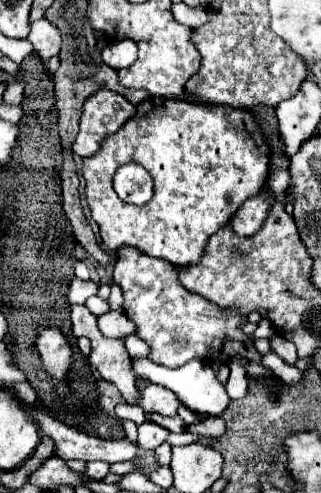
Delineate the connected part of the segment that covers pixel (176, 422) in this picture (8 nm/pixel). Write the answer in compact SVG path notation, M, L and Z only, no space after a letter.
M148 413L146 419L152 421L152 423L162 425L164 429L168 429L172 433L184 433L186 431L186 423L178 415L176 417L164 417L164 415L158 415L158 413Z

